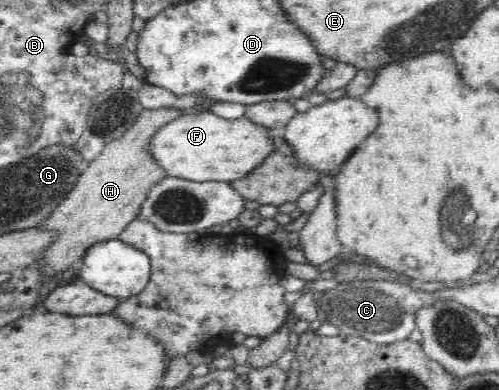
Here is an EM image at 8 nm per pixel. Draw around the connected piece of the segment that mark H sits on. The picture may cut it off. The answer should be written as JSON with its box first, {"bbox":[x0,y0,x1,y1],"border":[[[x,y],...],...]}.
{"bbox":[31,108,180,276],"border":[[[179,108],[144,110],[122,137],[111,141],[88,163],[71,193],[57,205],[53,213],[36,225],[37,229],[54,231],[58,236],[44,249],[43,258],[35,260],[31,266],[49,276],[59,271],[65,272],[78,265],[92,244],[121,235],[127,224],[135,220],[141,211],[143,203],[147,201],[148,191],[167,176],[148,152],[148,145],[151,145],[149,141],[161,126],[175,121],[180,115]]]}

